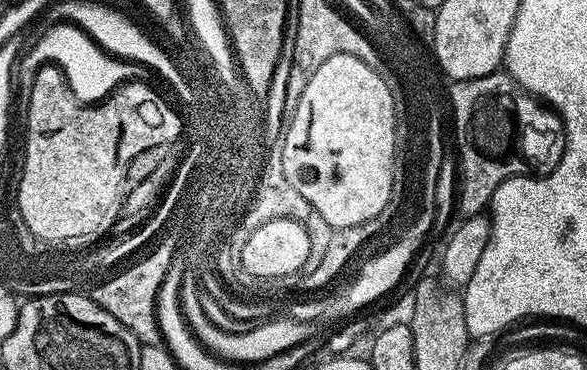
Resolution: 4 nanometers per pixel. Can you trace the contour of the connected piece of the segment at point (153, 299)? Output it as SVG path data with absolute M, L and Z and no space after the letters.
M168 244L163 245L154 257L144 262L138 268L130 266L120 268L116 277L103 281L95 290L90 290L89 296L99 304L102 309L109 311L113 319L117 319L133 336L139 340L140 346L158 345L161 341L159 331L159 289L163 286L165 275L173 267L174 255L168 249Z

